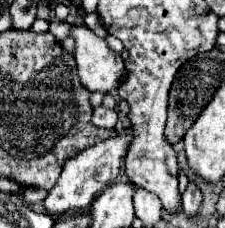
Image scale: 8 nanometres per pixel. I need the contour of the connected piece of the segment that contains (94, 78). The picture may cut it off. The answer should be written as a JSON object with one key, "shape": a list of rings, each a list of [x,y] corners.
{"shape":[[[75,26],[71,36],[75,38],[73,56],[77,62],[81,84],[89,92],[111,94],[113,90],[117,90],[125,76],[125,62],[121,54],[113,52],[103,42],[103,38],[99,38],[87,26]]]}

